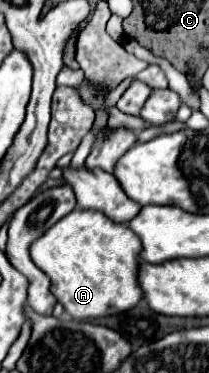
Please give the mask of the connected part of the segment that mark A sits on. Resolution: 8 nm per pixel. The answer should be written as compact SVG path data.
M71 211L31 245L31 259L51 279L51 293L65 307L65 313L77 321L119 315L143 301L145 293L137 283L139 253L141 243L137 235L127 225L109 221L101 211Z

